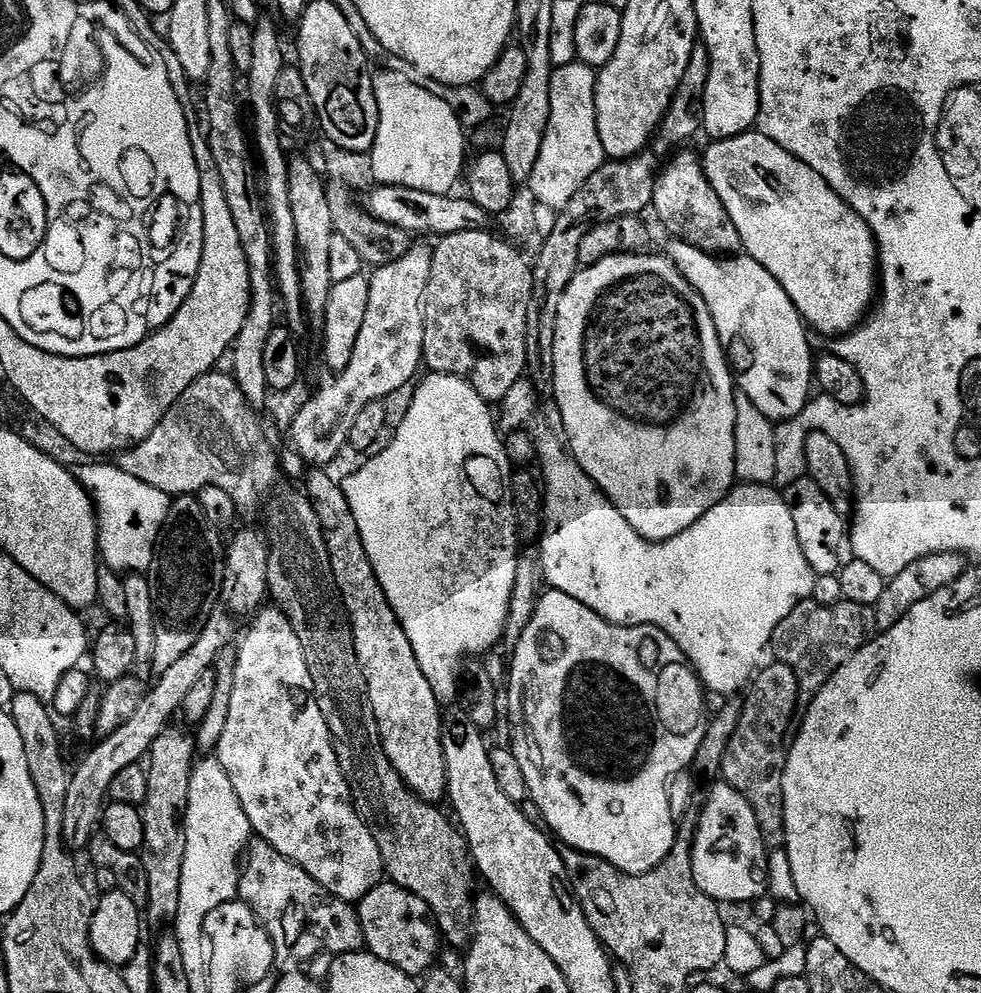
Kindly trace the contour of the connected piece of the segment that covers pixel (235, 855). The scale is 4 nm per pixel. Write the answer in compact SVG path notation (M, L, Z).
M214 756L199 757L193 763L186 785L180 834L181 844L183 838L184 842L182 862L178 865L180 905L174 919L174 930L182 930L190 936L192 930L198 930L202 918L200 910L208 900L216 904L216 901L232 900L238 896L242 853L253 835L252 824L242 810L242 802L238 802L238 794L225 768Z

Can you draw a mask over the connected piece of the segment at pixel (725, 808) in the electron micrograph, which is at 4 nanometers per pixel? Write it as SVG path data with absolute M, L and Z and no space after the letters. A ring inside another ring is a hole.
M719 783L709 790L704 809L700 808L698 812L699 820L692 840L694 882L712 900L740 904L743 900L765 895L769 849L764 848L765 829L750 802L746 802L744 795L728 783Z

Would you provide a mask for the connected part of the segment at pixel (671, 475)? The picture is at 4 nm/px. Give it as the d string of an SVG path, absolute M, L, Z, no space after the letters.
M616 252L600 260L593 260L584 269L574 273L572 281L561 290L560 297L556 300L556 317L552 320L552 392L556 395L556 408L560 411L564 436L568 439L567 451L578 467L605 493L635 532L648 539L655 539L671 533L677 525L689 519L688 511L691 510L692 503L707 490L708 484L728 486L733 483L736 476L733 427L736 424L735 399L738 392L734 387L728 357L724 355L724 348L714 330L713 319L706 310L706 302L702 302L700 295L667 255L650 253Z

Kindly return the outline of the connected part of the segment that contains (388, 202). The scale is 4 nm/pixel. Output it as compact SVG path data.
M387 181L377 183L374 186L376 187L371 190L368 200L366 199L366 207L374 217L385 221L395 229L400 230L400 228L402 228L414 232L428 232L432 230L436 232L435 234L447 234L457 231L462 227L483 228L485 230L493 227L493 215L482 210L480 206L474 203L471 197L462 196L462 198L460 198L456 196L457 194L426 192L421 191L418 188L408 187L402 184L394 184Z

